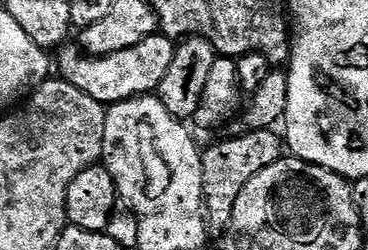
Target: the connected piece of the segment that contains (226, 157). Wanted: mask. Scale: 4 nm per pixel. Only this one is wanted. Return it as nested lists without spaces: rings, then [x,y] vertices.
[[[273,130],[251,131],[245,135],[230,138],[228,143],[218,143],[215,147],[202,151],[202,194],[204,207],[208,212],[208,223],[211,228],[225,229],[232,221],[232,209],[236,205],[236,197],[268,165],[283,158],[284,143],[281,138],[274,136]]]

